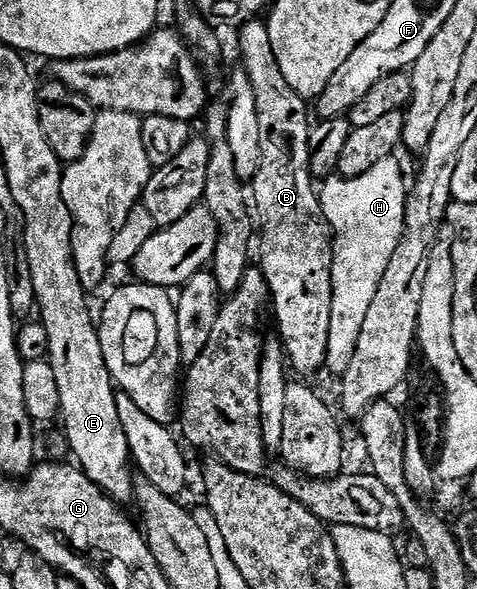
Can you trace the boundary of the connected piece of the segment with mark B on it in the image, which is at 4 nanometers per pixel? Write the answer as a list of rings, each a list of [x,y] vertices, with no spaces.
[[[258,18],[255,20],[248,20],[246,24],[240,25],[239,32],[241,32],[241,37],[238,38],[237,44],[241,47],[241,60],[239,60],[240,67],[244,68],[245,73],[247,74],[247,78],[251,82],[251,90],[255,92],[255,106],[259,109],[259,146],[263,146],[263,162],[259,162],[259,174],[255,177],[254,180],[251,181],[251,204],[255,209],[255,224],[259,229],[259,248],[261,244],[261,261],[259,261],[259,267],[261,272],[265,275],[267,286],[269,287],[269,295],[271,297],[271,312],[277,315],[277,328],[281,333],[279,333],[279,339],[282,344],[285,345],[285,355],[287,357],[288,363],[291,365],[292,371],[293,368],[297,372],[302,372],[302,377],[309,378],[307,376],[311,375],[312,372],[322,371],[325,368],[325,359],[327,358],[327,344],[328,339],[331,338],[331,302],[333,301],[333,257],[335,255],[335,237],[330,229],[329,223],[327,222],[327,218],[323,214],[323,210],[321,209],[321,198],[318,192],[318,189],[315,187],[315,181],[313,179],[313,175],[309,173],[309,134],[311,131],[311,119],[309,120],[309,112],[311,116],[311,108],[307,105],[306,97],[299,95],[295,90],[291,90],[291,86],[287,86],[287,78],[283,78],[283,70],[279,70],[279,58],[275,58],[275,50],[271,46],[271,34],[269,33],[268,23],[264,19]]]

